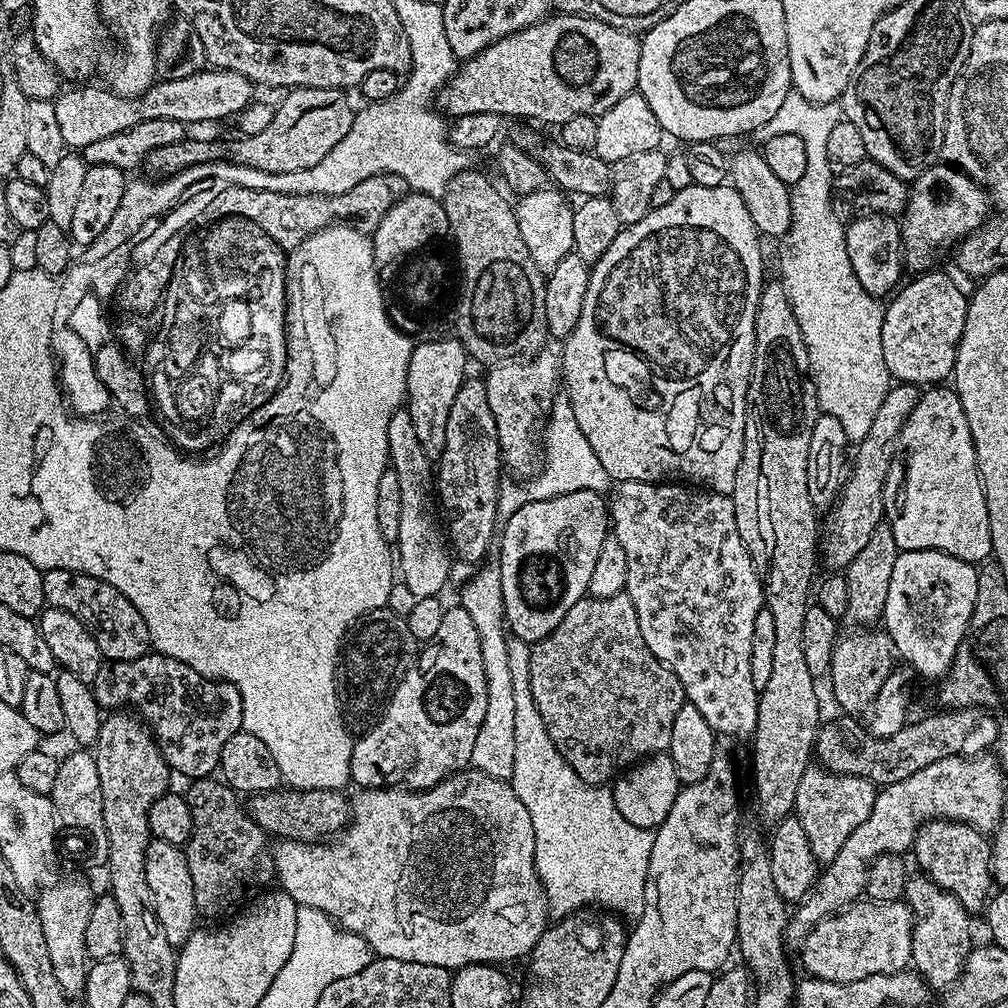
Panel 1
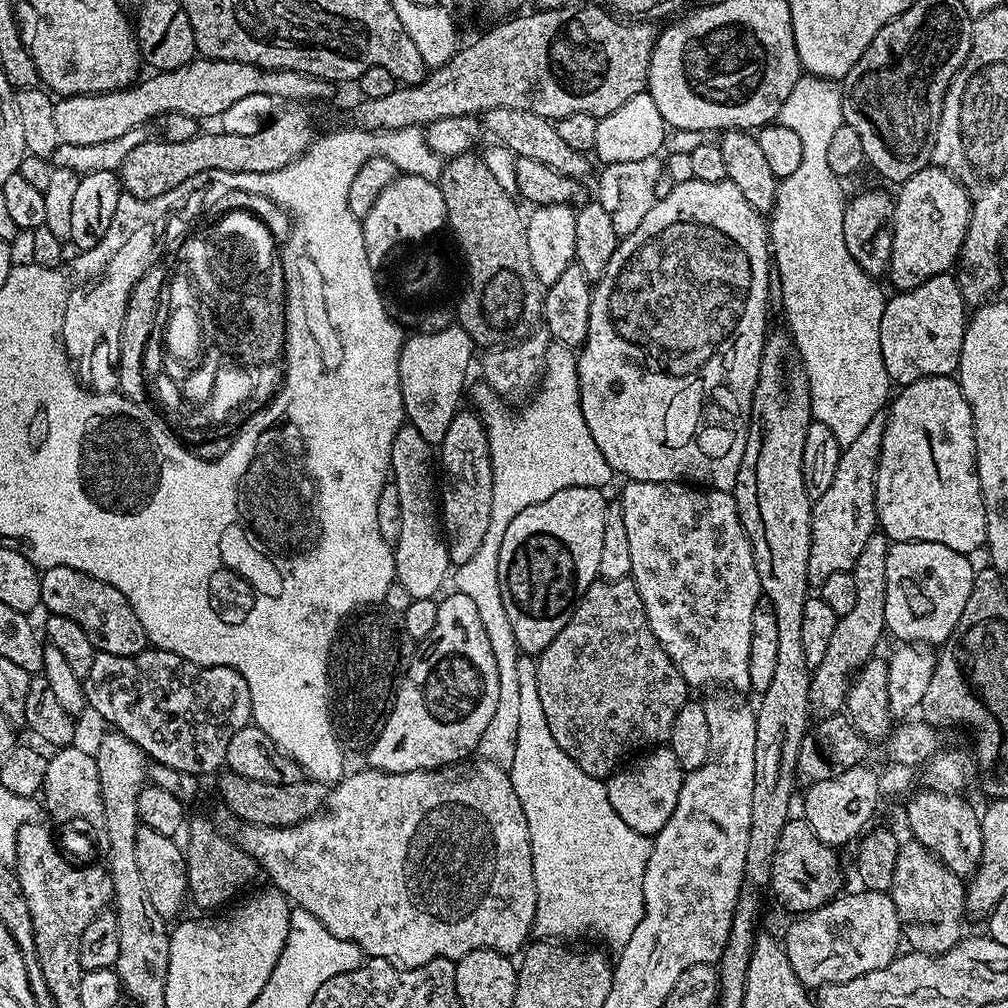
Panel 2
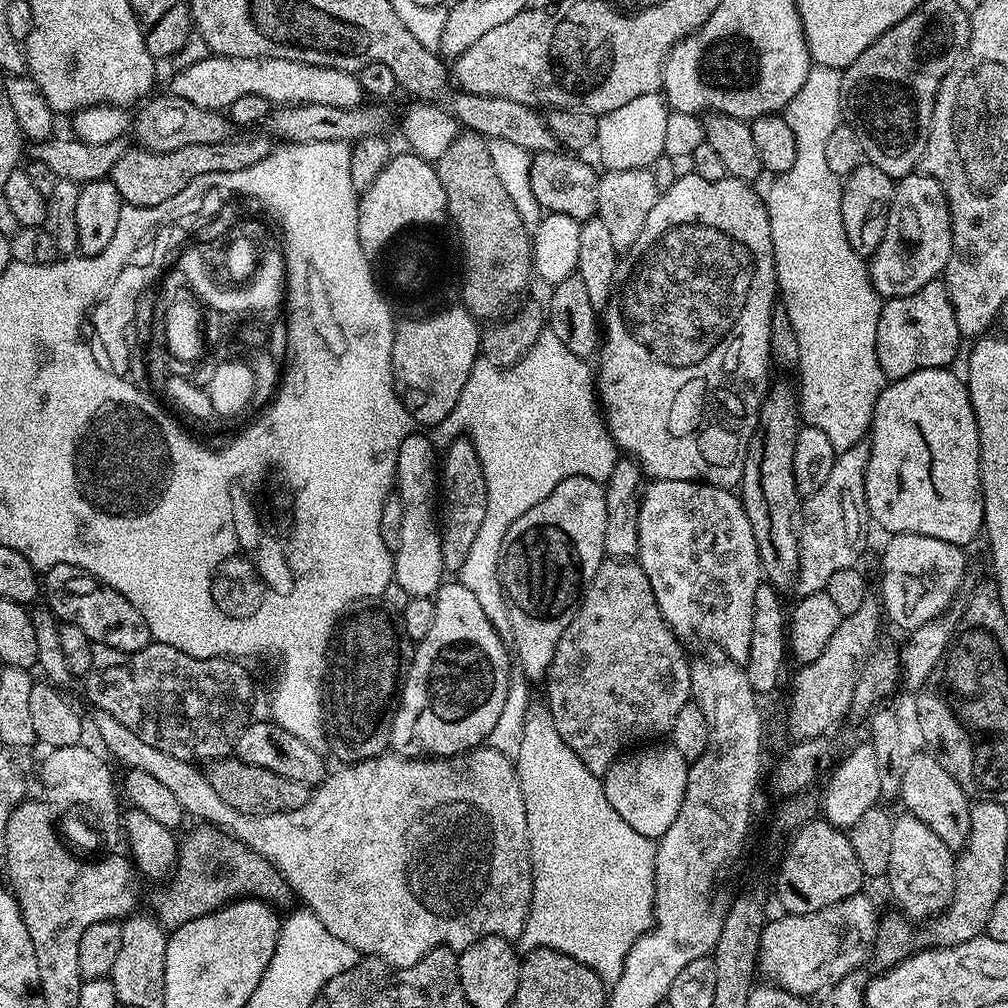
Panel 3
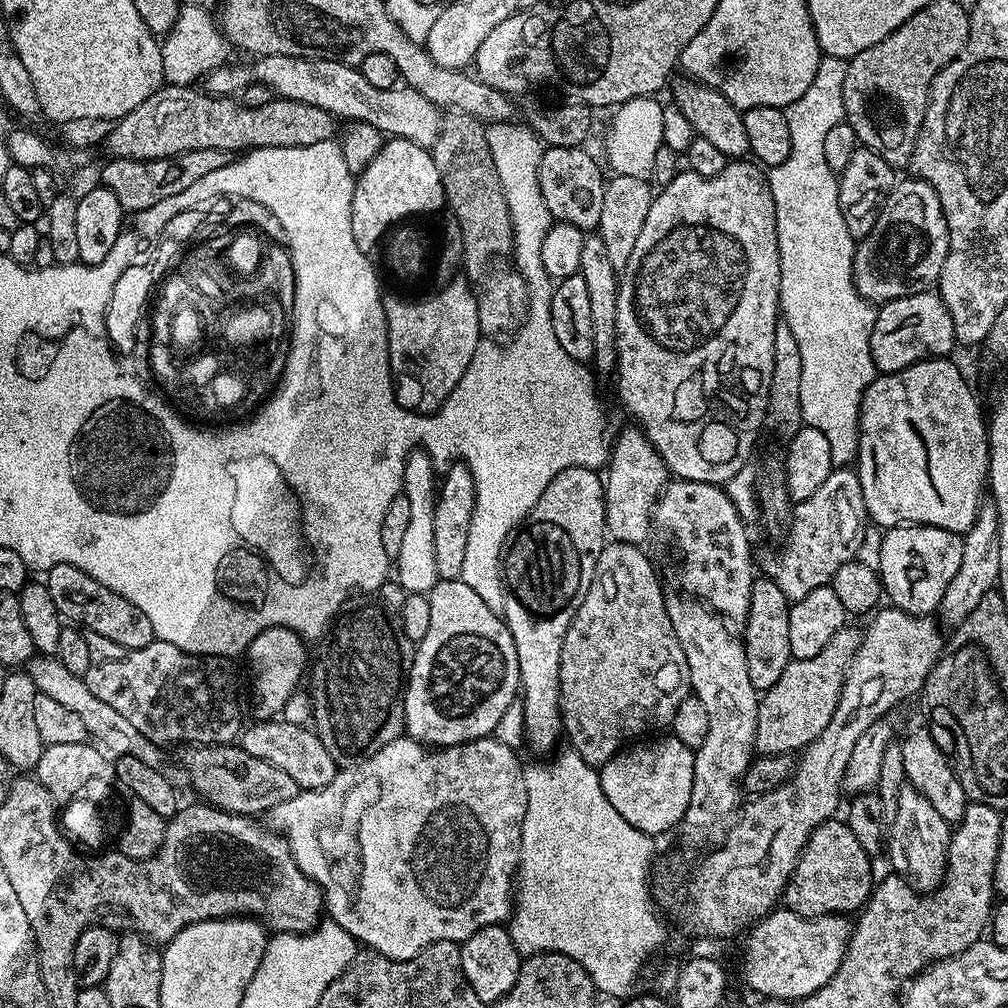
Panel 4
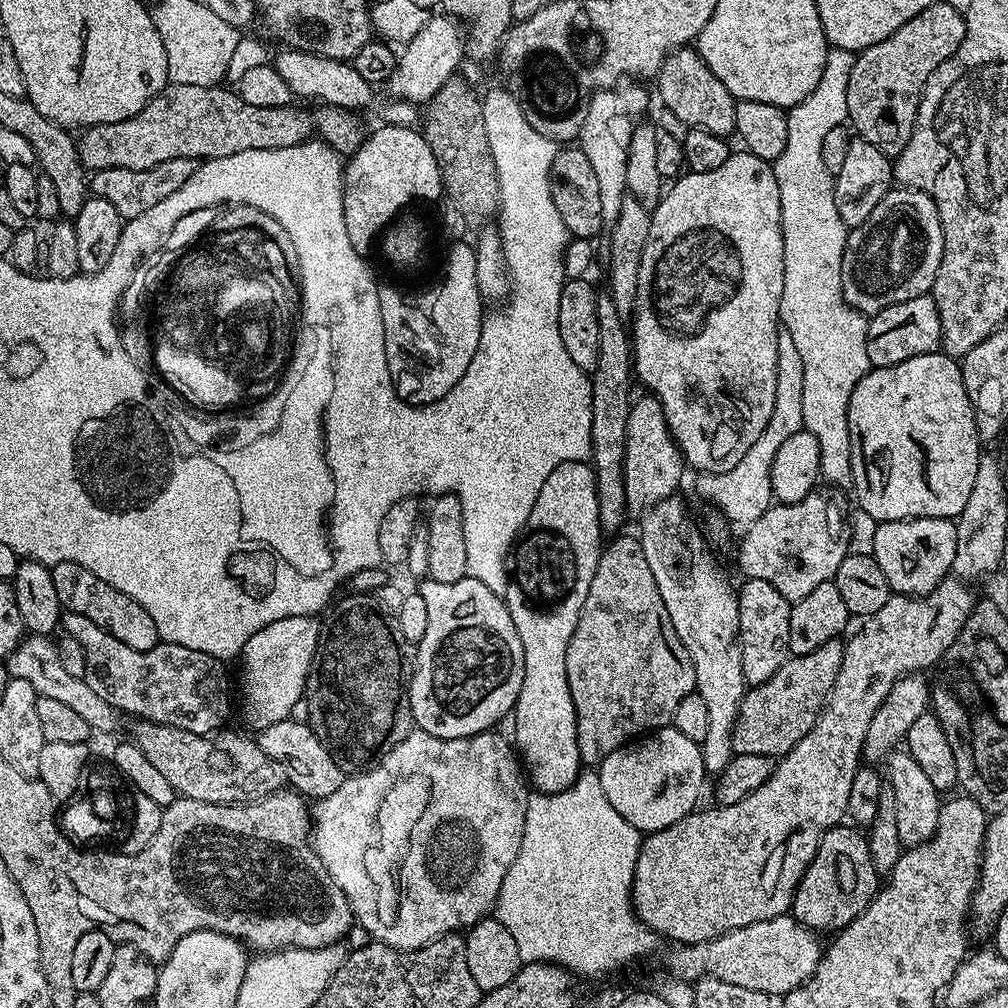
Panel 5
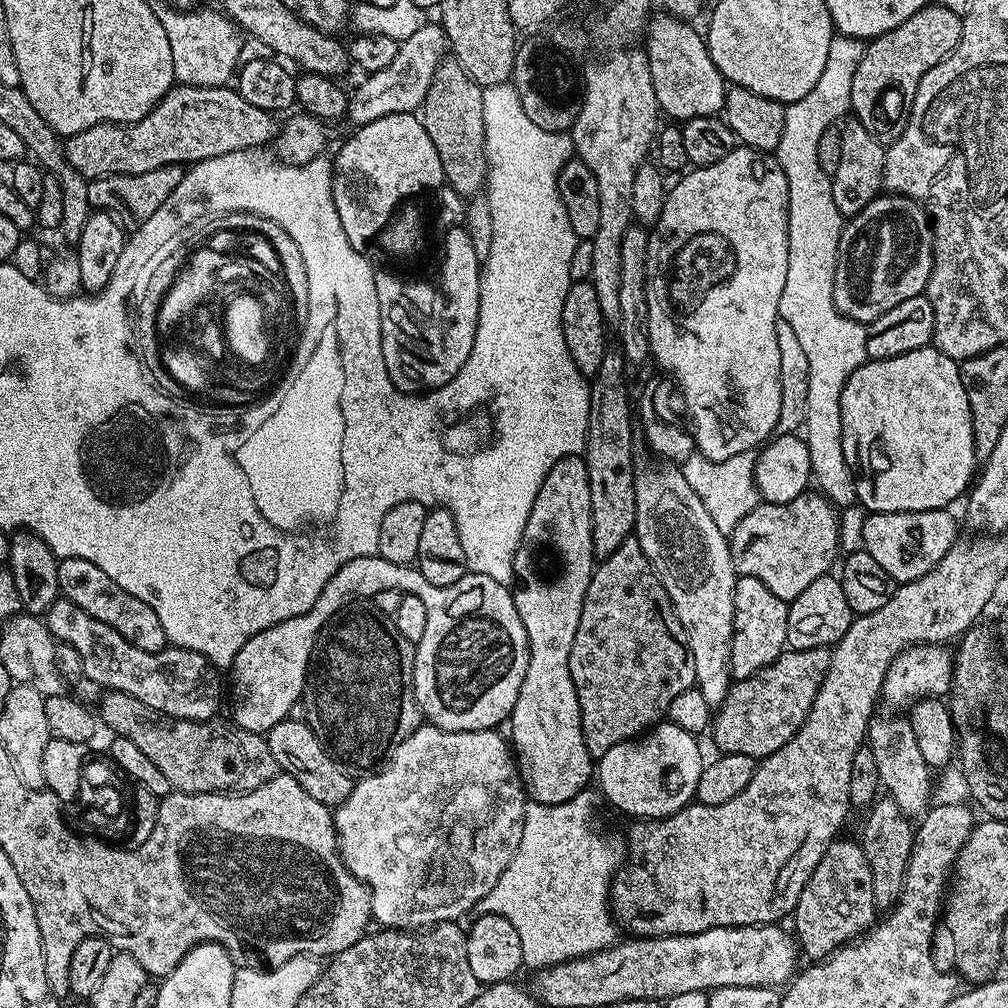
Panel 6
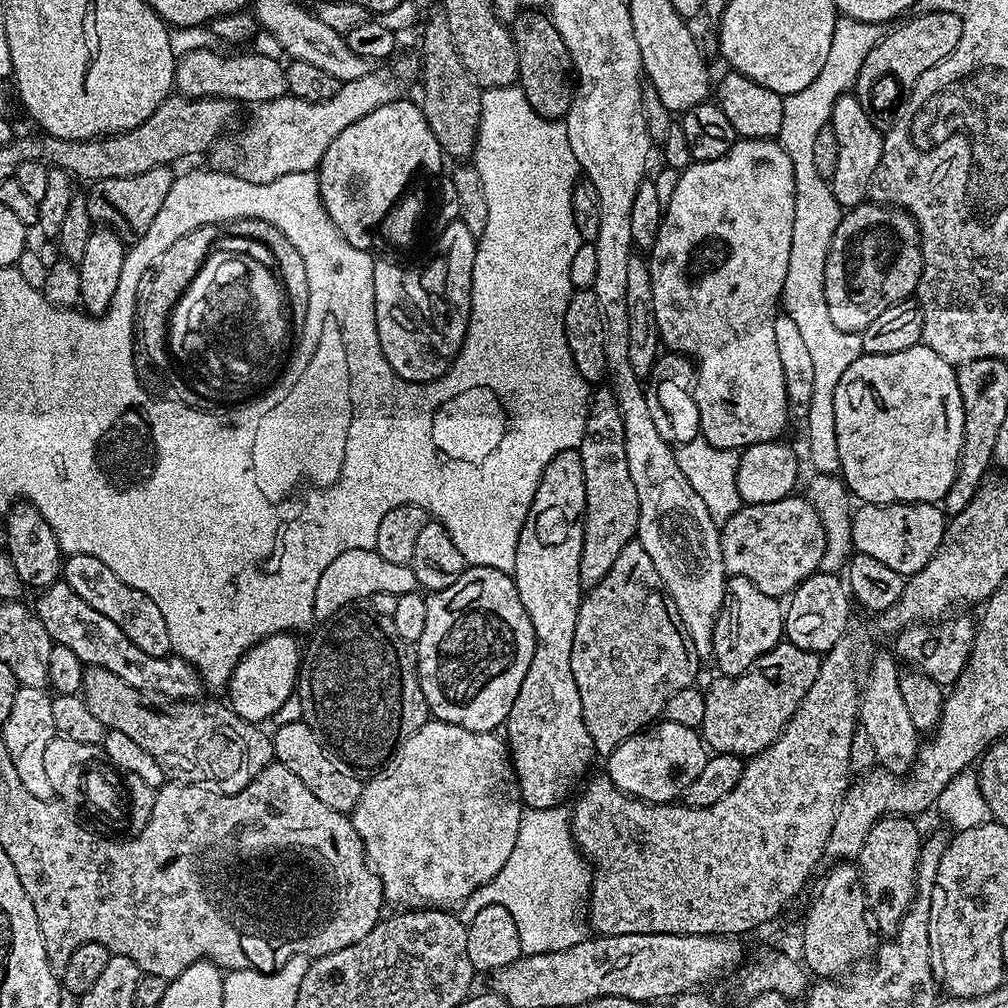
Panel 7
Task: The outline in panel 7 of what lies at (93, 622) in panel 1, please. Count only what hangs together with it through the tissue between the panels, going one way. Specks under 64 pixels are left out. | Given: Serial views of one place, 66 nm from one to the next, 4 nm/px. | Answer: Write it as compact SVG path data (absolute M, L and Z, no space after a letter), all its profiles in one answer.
M74 554L68 556L62 564L63 583L78 594L78 598L83 598L85 602L90 602L94 610L102 610L138 650L146 650L146 654L151 656L166 656L172 652L170 634L166 630L166 618L162 610L158 610L158 605L153 602L142 590L134 590L134 586L126 586L110 566L105 566L103 562L98 562L98 558L90 558L90 554Z

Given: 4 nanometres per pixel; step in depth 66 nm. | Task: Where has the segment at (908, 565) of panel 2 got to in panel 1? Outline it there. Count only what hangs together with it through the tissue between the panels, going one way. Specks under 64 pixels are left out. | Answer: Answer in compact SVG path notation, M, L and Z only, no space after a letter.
M938 550L897 551L882 628L899 659L901 656L917 677L929 676L936 682L950 670L974 614L974 598L978 598L976 569L975 563Z

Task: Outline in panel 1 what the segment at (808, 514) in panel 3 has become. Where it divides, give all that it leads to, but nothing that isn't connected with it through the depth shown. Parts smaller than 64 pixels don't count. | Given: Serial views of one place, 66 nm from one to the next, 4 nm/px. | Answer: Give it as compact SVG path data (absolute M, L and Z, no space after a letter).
M893 383L888 389L886 398L882 398L882 406L878 406L878 414L874 414L874 422L870 426L866 438L855 449L856 461L851 461L850 471L843 481L842 487L831 505L832 513L828 521L823 521L822 528L822 560L829 564L829 569L847 569L854 558L870 542L870 534L885 519L884 486L889 483L888 471L892 468L892 455L897 455L900 431L904 419L914 410L918 399L918 388L915 384Z

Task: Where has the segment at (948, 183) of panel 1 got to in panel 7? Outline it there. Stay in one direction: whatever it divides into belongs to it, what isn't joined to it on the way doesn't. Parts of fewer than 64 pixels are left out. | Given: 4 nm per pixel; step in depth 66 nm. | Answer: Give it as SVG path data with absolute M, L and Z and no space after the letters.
M865 202L857 208L847 209L838 222L838 230L826 258L826 306L830 306L830 318L834 326L847 332L864 332L866 326L870 326L870 322L882 314L882 310L900 300L909 299L915 293L923 265L920 232L909 212L875 202Z

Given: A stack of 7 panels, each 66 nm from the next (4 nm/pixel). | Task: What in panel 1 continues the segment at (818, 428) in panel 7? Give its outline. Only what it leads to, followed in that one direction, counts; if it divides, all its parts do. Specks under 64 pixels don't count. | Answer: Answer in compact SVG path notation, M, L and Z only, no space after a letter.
M793 90L767 127L772 132L798 134L806 142L806 170L790 188L792 225L780 252L778 280L786 290L786 298L808 347L808 365L816 384L820 411L830 418L838 418L849 445L859 446L894 381L886 370L886 358L882 358L885 305L877 297L866 294L862 282L854 278L850 254L846 254L846 224L840 221L832 205L834 169L826 158L826 141L840 119L839 103L815 104Z

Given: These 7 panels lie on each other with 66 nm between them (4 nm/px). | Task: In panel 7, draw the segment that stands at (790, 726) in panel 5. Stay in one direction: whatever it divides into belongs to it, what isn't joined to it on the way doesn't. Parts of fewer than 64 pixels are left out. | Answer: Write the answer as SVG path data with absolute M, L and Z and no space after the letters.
M782 642L774 646L747 672L720 676L706 688L706 715L699 726L702 739L713 753L751 758L766 750L780 736L780 731L798 710L802 698L818 678L821 657L810 650Z

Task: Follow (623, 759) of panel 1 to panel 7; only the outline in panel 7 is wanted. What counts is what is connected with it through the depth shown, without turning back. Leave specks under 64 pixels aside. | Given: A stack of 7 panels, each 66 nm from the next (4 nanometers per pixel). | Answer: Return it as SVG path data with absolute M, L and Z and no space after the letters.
M639 538L618 553L614 566L606 573L606 578L583 593L578 610L578 622L574 626L574 646L570 646L570 670L574 670L574 682L578 686L578 698L582 698L582 718L586 722L586 730L590 730L590 742L596 747L601 757L609 756L619 744L626 742L635 732L643 732L661 719L664 707L678 694L678 690L686 690L697 683L696 675L700 672L701 657L694 650L694 642L690 642L690 634L686 634L686 622L682 622L682 614L678 614L678 606L674 606L674 598L666 590L662 578L658 578L658 569L650 554L646 554L646 546L642 546Z

